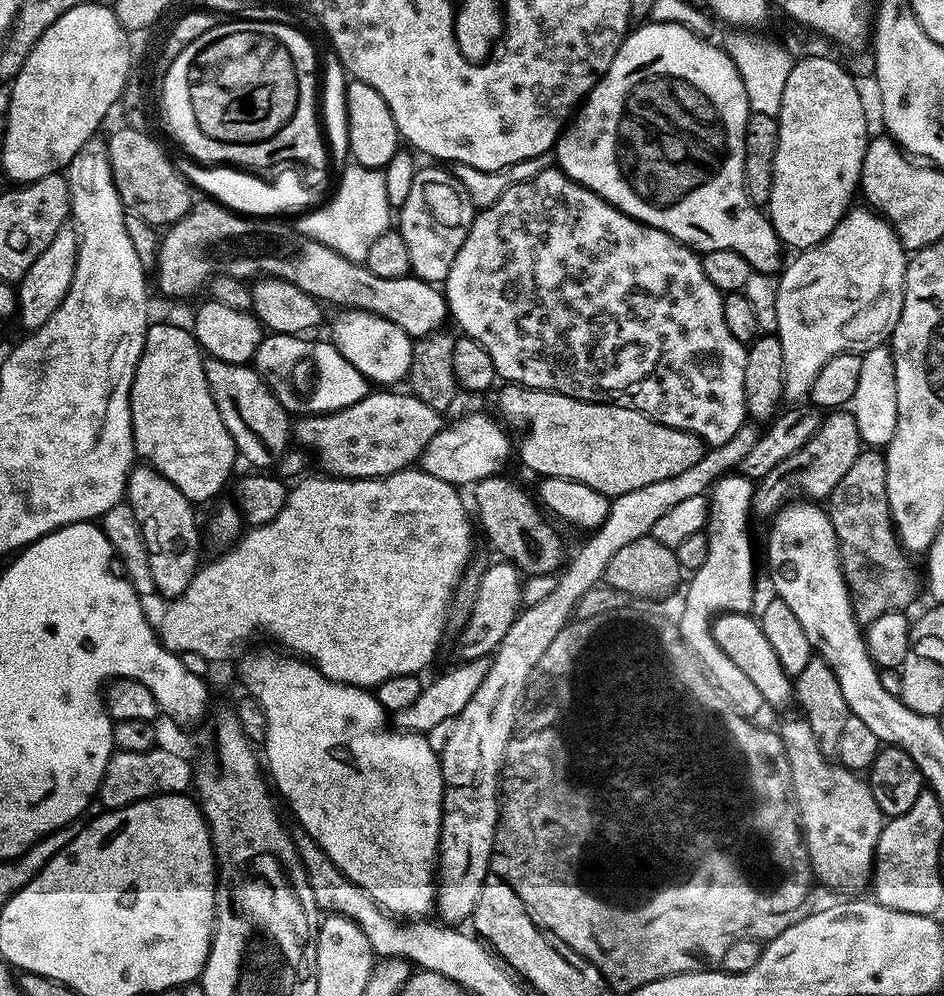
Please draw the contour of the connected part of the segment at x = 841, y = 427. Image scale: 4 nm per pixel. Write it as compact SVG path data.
M829 411L821 419L820 428L810 440L792 457L786 458L780 465L770 470L763 480L755 485L752 493L753 513L757 517L771 518L785 504L797 498L807 498L812 502L823 501L832 495L834 486L838 486L838 482L842 482L846 470L850 470L850 466L854 466L854 458L858 458L861 451L862 441L851 411Z

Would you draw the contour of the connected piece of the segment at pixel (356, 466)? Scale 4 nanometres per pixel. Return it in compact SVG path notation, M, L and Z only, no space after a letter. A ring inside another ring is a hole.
M372 390L349 408L324 415L301 415L294 424L295 443L297 440L301 449L309 448L320 463L319 471L332 478L378 480L381 476L413 467L419 461L422 450L426 450L426 442L430 442L430 438L440 432L442 416L407 391L396 391L400 390Z

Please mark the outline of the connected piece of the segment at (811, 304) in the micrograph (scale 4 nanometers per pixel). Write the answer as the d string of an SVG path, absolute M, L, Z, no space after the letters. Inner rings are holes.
M867 206L849 207L844 216L834 226L834 230L820 244L814 245L813 248L803 249L799 253L797 260L787 261L786 267L779 273L780 285L776 288L776 329L774 335L780 340L782 346L782 362L784 363L784 396L788 400L800 400L809 395L814 386L814 378L818 378L818 370L843 352L855 352L863 354L870 348L881 347L891 337L892 328L898 322L902 314L902 302L904 301L904 269L906 267L906 250L900 245L900 240L896 237L896 232L888 225L888 221L878 212L872 211Z

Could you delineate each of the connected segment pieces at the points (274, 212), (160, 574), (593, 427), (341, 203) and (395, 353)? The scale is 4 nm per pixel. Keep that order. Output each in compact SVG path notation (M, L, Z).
M196 155L190 164L186 164L186 160L171 161L189 185L200 187L204 191L201 193L252 218L276 218L281 215L279 212L300 214L315 209L329 195L328 181L334 176L334 170L322 170L322 166L312 166L308 162L288 162L288 176L282 176L280 186L272 190L266 184L260 184L260 178L248 167L229 159L200 158Z
M147 466L133 467L128 475L126 503L134 510L134 518L140 527L140 536L144 539L144 548L148 552L150 562L150 578L154 578L154 586L159 595L175 598L190 586L201 567L200 560L200 528L196 525L196 512L193 501L187 500L158 470Z
M505 383L503 387L504 389L496 396L496 408L500 411L501 416L499 416L499 419L514 441L515 455L517 452L520 455L521 462L530 471L537 472L537 477L540 478L553 476L554 478L566 478L574 482L582 482L586 486L598 490L604 496L611 498L622 494L630 494L630 490L638 490L641 486L650 486L650 482L662 482L662 478L674 478L674 474L682 474L682 470L688 469L689 466L694 466L694 462L698 462L698 458L702 458L706 451L706 445L699 436L683 432L677 428L671 428L670 426L662 426L658 422L651 420L649 416L643 416L641 412L635 412L629 408L622 408L619 404L594 404L586 400L570 398L566 394L543 392L537 388L523 388L521 384Z
M355 162L349 165L349 168L341 174L340 185L337 188L335 185L327 203L317 207L311 214L301 215L297 219L301 220L295 221L294 227L304 236L322 242L322 246L342 254L342 258L363 262L370 245L374 243L374 238L389 231L388 219L391 216L393 219L394 209L388 205L386 178L381 169L362 168Z
M344 310L332 324L330 340L335 344L343 358L351 366L361 372L365 378L376 386L396 386L405 379L410 370L413 337L398 326L394 326L386 318L375 316L373 312L357 312Z

